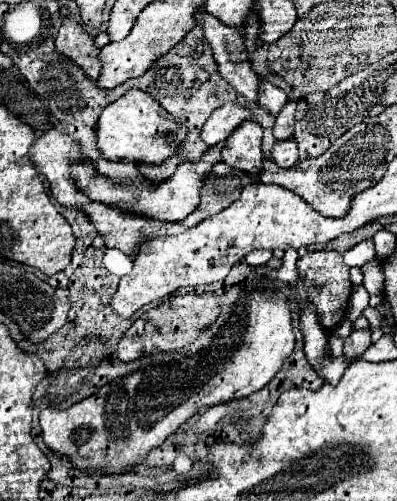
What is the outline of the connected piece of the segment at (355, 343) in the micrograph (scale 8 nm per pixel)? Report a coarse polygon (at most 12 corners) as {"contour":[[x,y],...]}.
{"contour":[[369,328],[353,330],[345,342],[347,358],[359,358],[371,346]]}

